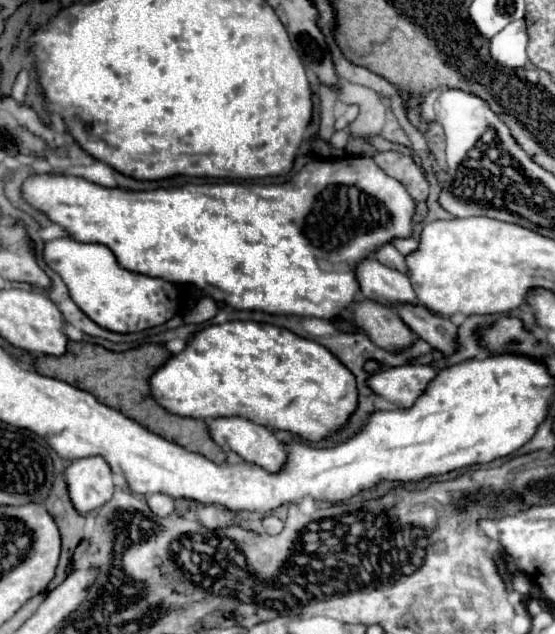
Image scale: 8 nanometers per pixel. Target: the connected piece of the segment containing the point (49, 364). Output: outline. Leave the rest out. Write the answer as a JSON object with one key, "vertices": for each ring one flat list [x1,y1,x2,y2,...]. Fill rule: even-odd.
{"vertices":[[69,343,67,355,37,359,37,371,41,375,61,379,77,389,83,389,83,391,95,395,105,405,125,413,127,417,141,423,145,429,157,433,159,437,163,437,167,441,173,441,173,443,185,447,187,451,199,453,215,463,225,463,227,455,213,441,205,421,173,415,167,409,163,409,151,395,149,379,161,365,167,363,169,357,171,357,171,353,163,345,153,345,153,343,141,345,141,347,125,351,125,353,113,353,113,351,103,349,101,345,91,345,91,343]]}

